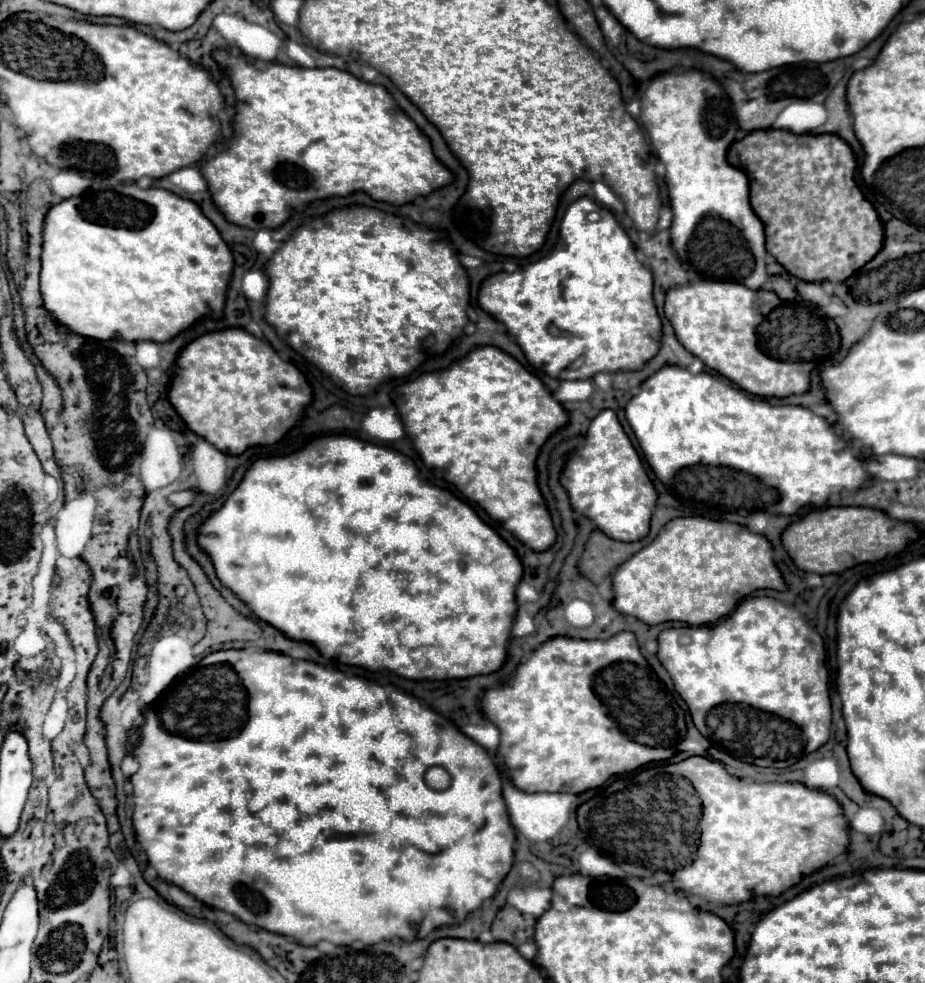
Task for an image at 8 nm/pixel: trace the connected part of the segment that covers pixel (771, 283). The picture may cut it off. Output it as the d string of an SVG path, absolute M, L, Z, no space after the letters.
M782 275L770 277L766 287L768 287L768 289L772 289L772 291L774 291L780 299L784 299L784 301L792 301L792 299L796 299L796 297L798 297L798 291L794 289L794 285L792 285L786 277L782 277Z

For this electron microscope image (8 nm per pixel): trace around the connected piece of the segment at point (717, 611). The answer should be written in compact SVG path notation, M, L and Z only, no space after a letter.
M678 517L664 525L658 537L622 563L614 575L614 607L622 615L634 615L648 625L682 621L688 625L714 625L724 619L740 599L756 589L788 589L776 561L774 547L766 535L752 533L748 527L706 517Z

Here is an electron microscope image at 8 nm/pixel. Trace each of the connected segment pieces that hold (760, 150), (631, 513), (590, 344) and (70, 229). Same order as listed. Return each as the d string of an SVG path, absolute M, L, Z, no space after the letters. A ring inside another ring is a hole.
M752 131L744 139L734 141L728 149L730 165L750 175L750 203L766 229L766 249L794 277L802 281L834 281L848 279L868 259L884 247L884 223L872 211L844 211L856 207L860 187L854 179L856 157L850 145L838 135L794 135L788 131Z
M604 409L594 417L586 445L570 455L560 481L570 495L574 511L592 519L608 537L616 541L640 541L650 533L650 517L658 491L612 409Z
M582 197L564 213L556 249L520 271L502 271L488 277L480 287L478 303L516 335L532 367L560 381L576 381L590 379L596 373L638 371L660 351L662 319L654 305L652 287L652 271L638 261L634 243L620 223L610 211L600 209L594 199ZM590 213L600 213L598 221L588 221Z
M124 183L114 189L88 189L80 197L72 197L62 201L60 205L54 205L44 223L44 245L42 245L42 271L40 271L40 291L44 297L44 307L70 331L92 337L98 341L108 341L108 339L124 339L128 343L138 343L138 341L154 341L154 343L166 343L172 341L176 335L186 331L190 325L194 325L202 317L214 317L220 319L224 315L224 303L226 303L226 293L228 285L232 279L234 271L234 255L232 249L226 245L226 241L220 237L218 229L214 223L202 213L200 205L184 199L172 191L166 189L140 189L134 183Z

